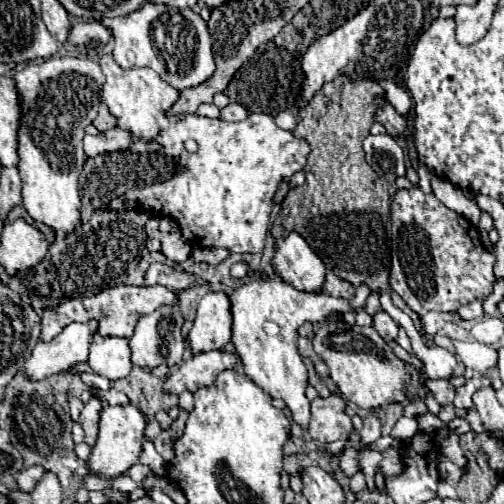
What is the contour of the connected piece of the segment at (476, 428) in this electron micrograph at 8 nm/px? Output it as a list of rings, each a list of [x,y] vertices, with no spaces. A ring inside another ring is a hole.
[[[471,408],[468,410],[466,420],[469,422],[472,431],[474,431],[475,433],[482,433],[486,431],[475,408]]]

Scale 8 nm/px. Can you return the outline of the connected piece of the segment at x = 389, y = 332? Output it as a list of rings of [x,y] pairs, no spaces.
[[[380,311],[374,315],[374,329],[386,341],[396,341],[398,337],[398,325],[392,321],[392,317],[386,311]]]

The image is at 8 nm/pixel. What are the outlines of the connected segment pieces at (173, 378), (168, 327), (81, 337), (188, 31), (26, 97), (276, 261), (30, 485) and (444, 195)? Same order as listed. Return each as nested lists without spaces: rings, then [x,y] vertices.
[[[214,349],[208,353],[196,353],[188,361],[184,361],[168,379],[166,391],[180,395],[184,389],[198,391],[200,387],[208,387],[216,381],[216,375],[224,369],[232,369],[240,357],[236,353],[228,353],[224,349]]]
[[[164,305],[160,309],[156,309],[150,315],[144,315],[138,325],[134,335],[130,337],[130,349],[132,349],[132,363],[138,367],[158,367],[162,363],[166,363],[168,367],[174,367],[182,361],[182,353],[184,353],[184,339],[182,339],[182,329],[184,319],[180,313],[180,307],[174,305]]]
[[[98,321],[70,323],[52,341],[40,341],[24,363],[28,379],[40,381],[54,373],[62,373],[76,363],[84,363],[96,329]]]
[[[144,3],[126,17],[102,19],[102,23],[114,31],[116,45],[112,55],[120,67],[150,67],[178,91],[204,83],[216,69],[206,21],[192,9]]]
[[[50,57],[42,63],[28,63],[14,75],[16,91],[20,97],[20,127],[18,127],[18,171],[22,177],[22,199],[28,215],[52,227],[56,235],[64,237],[80,223],[80,195],[78,177],[82,173],[86,155],[82,151],[84,129],[96,119],[100,105],[100,89],[104,73],[100,65],[88,57]]]
[[[292,231],[286,239],[278,241],[272,265],[280,279],[294,289],[314,293],[322,291],[326,281],[326,267],[298,233]]]
[[[32,465],[24,471],[18,473],[18,485],[20,485],[20,491],[26,491],[30,493],[34,489],[34,485],[40,481],[40,477],[44,475],[44,469],[40,469],[40,465]]]
[[[434,177],[434,179],[432,179],[432,193],[434,193],[448,209],[464,215],[464,217],[466,217],[470,223],[474,223],[474,225],[478,223],[478,219],[480,219],[480,209],[478,209],[478,205],[476,205],[474,201],[466,199],[466,195],[462,193],[460,187],[452,185],[450,181],[444,181],[442,177]]]

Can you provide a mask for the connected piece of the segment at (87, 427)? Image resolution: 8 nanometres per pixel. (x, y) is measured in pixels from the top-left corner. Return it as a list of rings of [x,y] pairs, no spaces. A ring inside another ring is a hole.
[[[90,397],[88,403],[84,403],[82,411],[80,411],[80,419],[78,423],[82,425],[84,433],[86,433],[86,443],[92,447],[96,443],[96,435],[98,435],[98,421],[100,421],[100,399]]]

